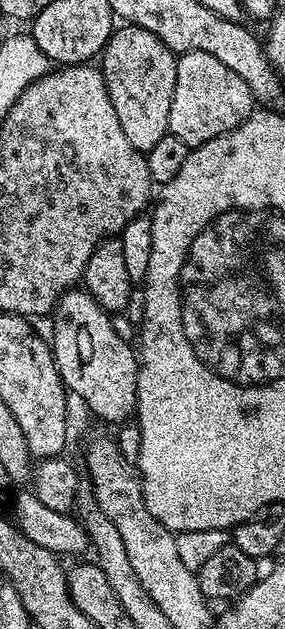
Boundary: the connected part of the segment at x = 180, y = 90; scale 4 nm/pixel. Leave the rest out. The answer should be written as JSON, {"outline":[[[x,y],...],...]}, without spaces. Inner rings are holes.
{"outline":[[[187,51],[177,55],[175,73],[175,97],[171,97],[169,134],[179,137],[192,149],[235,130],[247,116],[253,114],[255,100],[247,81],[239,77],[223,61],[211,57],[211,53]]]}

